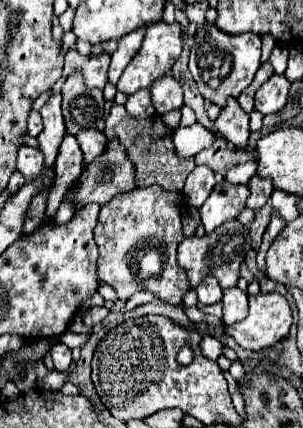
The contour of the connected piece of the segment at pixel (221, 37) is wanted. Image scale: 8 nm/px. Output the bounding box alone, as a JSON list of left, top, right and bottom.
[190,25,260,107]

